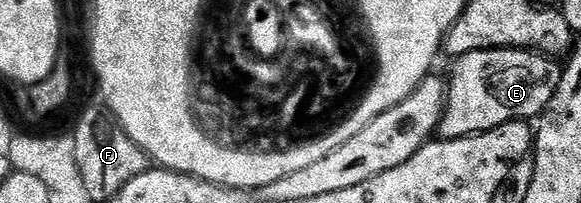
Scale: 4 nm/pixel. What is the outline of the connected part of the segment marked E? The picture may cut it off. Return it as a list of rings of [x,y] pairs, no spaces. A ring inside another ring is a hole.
[[[474,50],[454,59],[447,82],[447,103],[437,131],[440,139],[468,138],[506,122],[535,120],[553,100],[563,66],[534,50]]]

